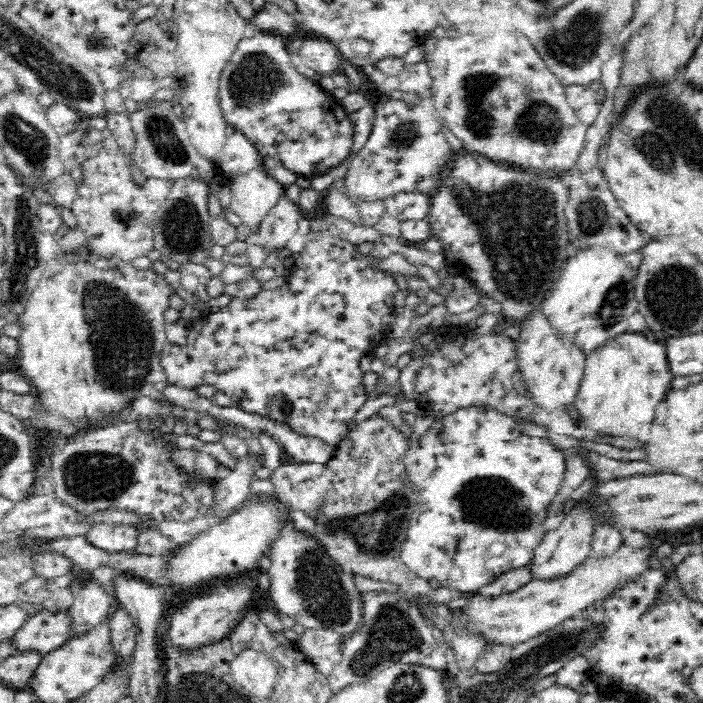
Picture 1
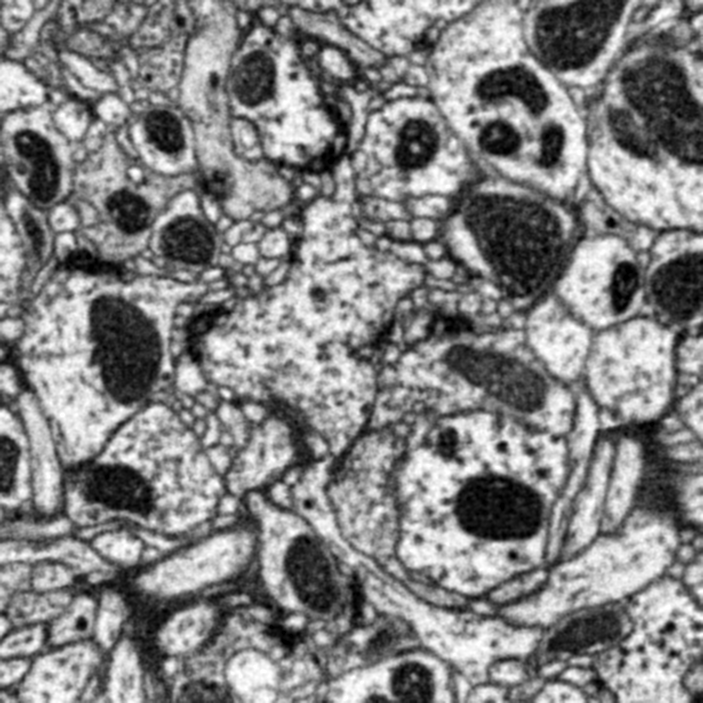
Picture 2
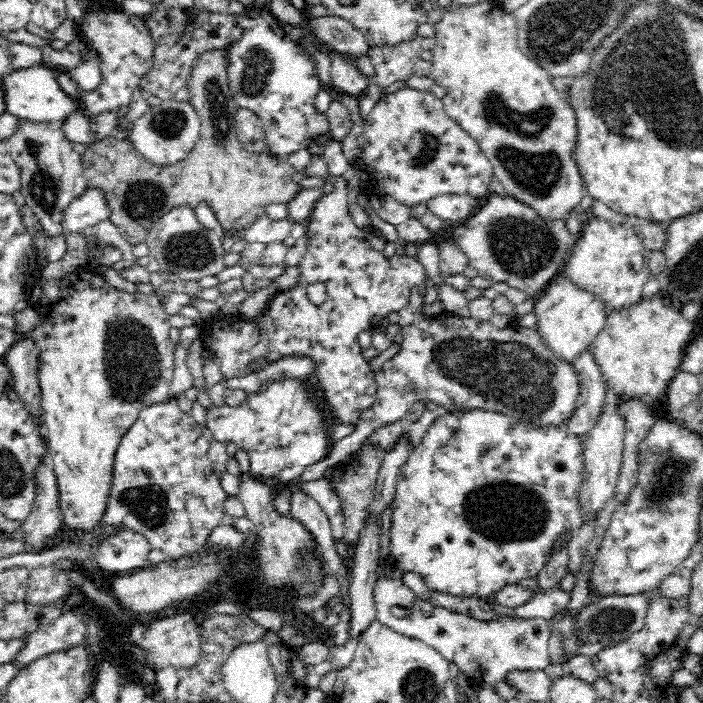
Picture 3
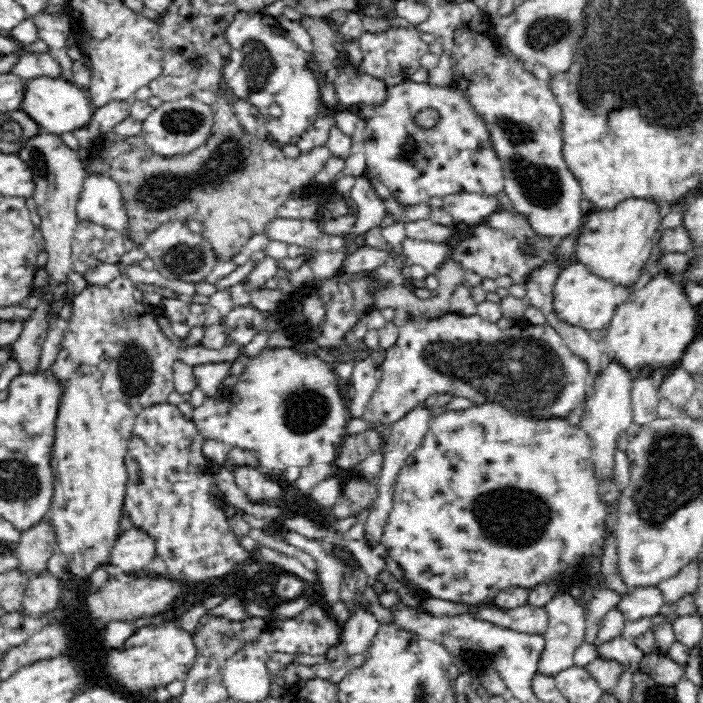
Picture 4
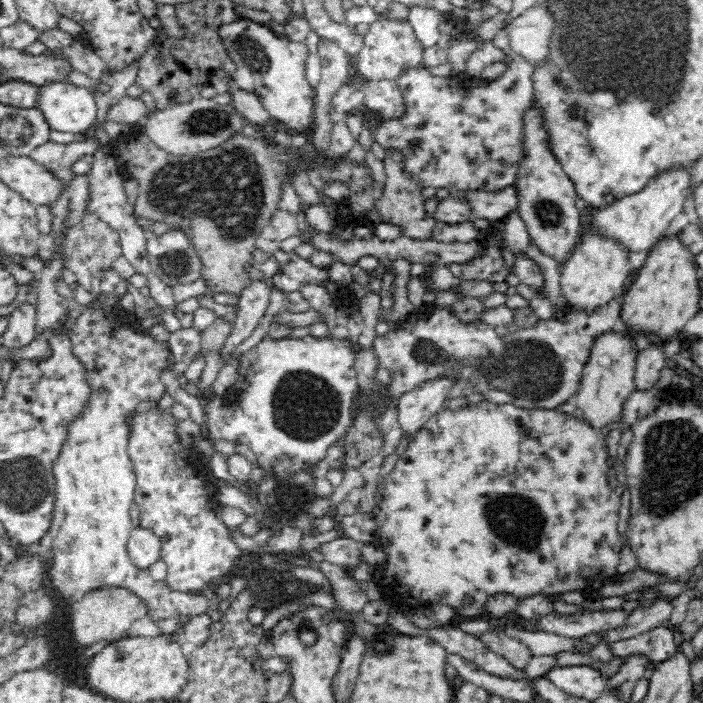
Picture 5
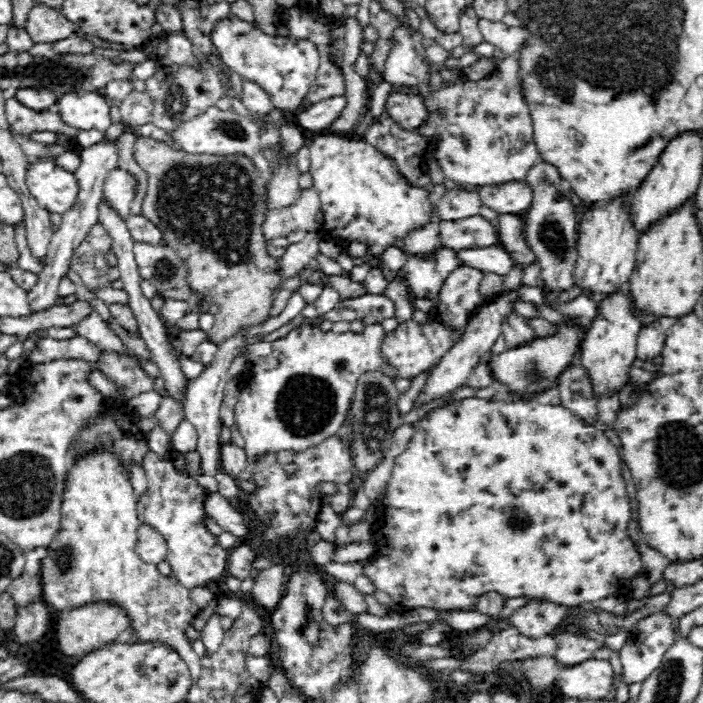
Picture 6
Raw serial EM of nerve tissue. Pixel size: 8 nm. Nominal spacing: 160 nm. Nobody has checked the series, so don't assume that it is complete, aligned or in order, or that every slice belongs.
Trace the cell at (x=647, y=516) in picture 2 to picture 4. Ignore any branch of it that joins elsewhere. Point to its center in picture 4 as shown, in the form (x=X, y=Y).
(x=678, y=466)

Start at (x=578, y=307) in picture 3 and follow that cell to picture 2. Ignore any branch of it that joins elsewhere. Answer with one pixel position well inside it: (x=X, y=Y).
(x=562, y=345)

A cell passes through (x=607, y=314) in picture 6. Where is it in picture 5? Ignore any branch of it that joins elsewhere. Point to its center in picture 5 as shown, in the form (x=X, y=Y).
(x=608, y=381)

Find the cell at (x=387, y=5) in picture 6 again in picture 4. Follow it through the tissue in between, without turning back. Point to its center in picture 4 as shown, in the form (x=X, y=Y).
(x=415, y=164)

